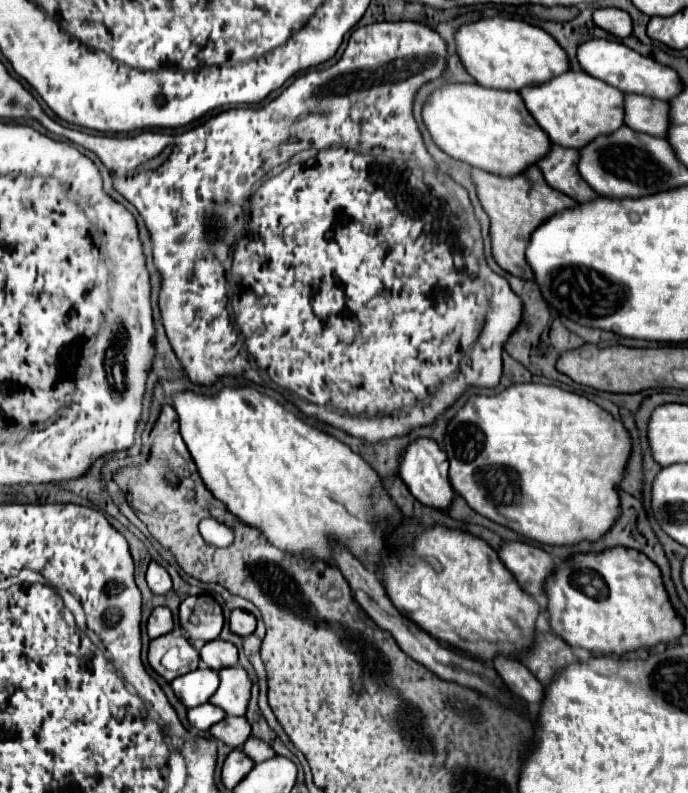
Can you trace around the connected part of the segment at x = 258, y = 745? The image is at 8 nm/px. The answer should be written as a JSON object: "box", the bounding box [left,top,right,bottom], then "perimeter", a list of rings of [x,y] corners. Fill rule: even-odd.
{"box":[242,736,274,764],"perimeter":[[[250,736],[250,738],[244,742],[242,752],[244,752],[254,764],[274,758],[274,750],[270,748],[270,744],[264,744],[262,740],[258,740],[258,738],[254,738],[254,736]]]}

